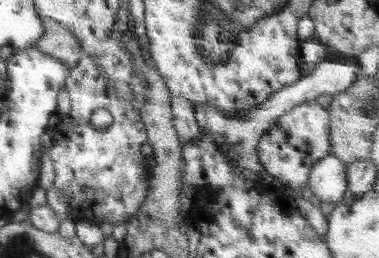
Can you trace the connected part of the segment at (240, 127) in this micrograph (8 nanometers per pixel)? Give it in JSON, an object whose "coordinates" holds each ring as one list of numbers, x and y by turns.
{"coordinates":[[349,57,347,61,327,60,317,64,314,70,308,75,302,76,296,84,290,85,288,88,281,89,281,92,274,93,269,100,260,107,254,109,239,110,235,115,224,115,216,106,198,103,195,106,196,123,204,133,210,133,213,138,224,137,226,143,232,145,232,152,238,157,238,167,248,168,255,174,264,173,265,169,259,160,257,145,260,137,264,137,264,133,270,133,272,127,276,127,278,119,292,108,304,102,315,101,323,94,340,94,352,86,354,80,358,79,360,72,358,57]]}

